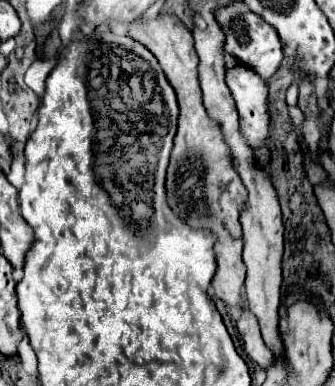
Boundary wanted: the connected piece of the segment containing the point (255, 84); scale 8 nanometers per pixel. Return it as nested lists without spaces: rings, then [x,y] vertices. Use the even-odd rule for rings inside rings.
[[[235,66],[231,70],[227,70],[227,86],[235,98],[235,104],[237,104],[237,110],[239,110],[239,132],[241,136],[249,142],[249,146],[255,146],[255,148],[261,148],[259,152],[259,164],[263,168],[269,168],[269,162],[271,162],[271,154],[265,146],[267,138],[269,138],[269,126],[271,126],[271,114],[269,114],[269,106],[267,106],[267,94],[269,94],[269,88],[267,88],[267,82],[261,80],[259,74],[255,74],[253,70],[245,68],[245,66]]]

